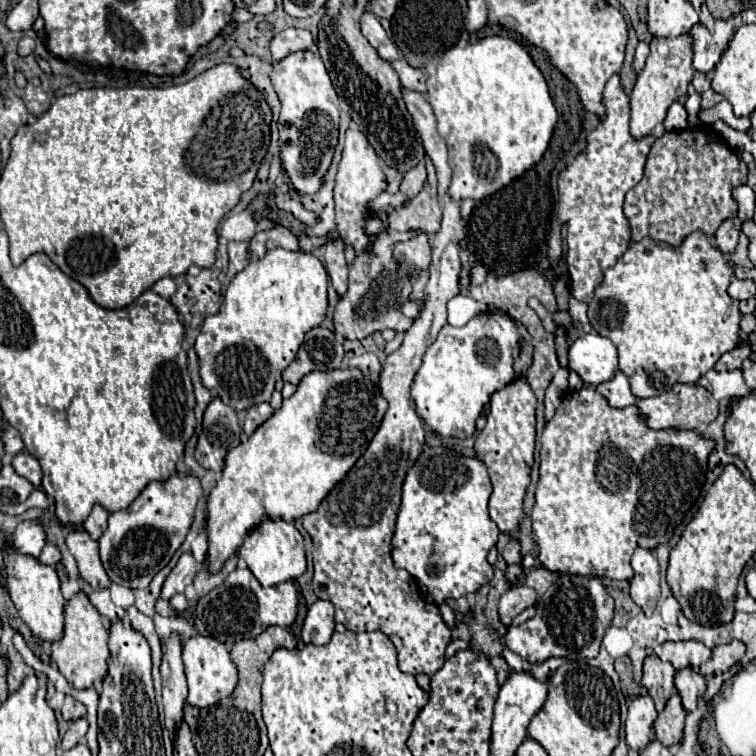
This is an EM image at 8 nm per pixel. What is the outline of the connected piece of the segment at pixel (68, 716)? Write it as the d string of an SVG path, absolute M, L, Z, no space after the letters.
M70 695L64 699L64 705L62 705L62 717L66 719L66 721L72 721L72 719L80 719L80 717L84 717L86 715L86 707L80 703L80 701L76 701L76 699L72 699Z

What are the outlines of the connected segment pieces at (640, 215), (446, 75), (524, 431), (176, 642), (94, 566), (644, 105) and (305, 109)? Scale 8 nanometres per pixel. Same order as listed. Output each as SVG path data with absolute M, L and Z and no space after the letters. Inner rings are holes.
M710 127L666 131L648 153L642 181L626 193L624 213L632 227L632 241L652 237L676 247L694 229L714 235L724 219L736 215L738 205L732 199L732 189L746 183L746 173L738 153L720 145Z
M486 35L476 43L466 47L452 47L442 55L442 61L436 65L436 73L428 77L428 103L434 109L438 119L438 133L448 143L452 183L448 193L454 199L484 199L512 179L536 165L544 151L548 149L558 113L550 97L544 75L528 55L528 51L510 37Z
M526 377L514 379L510 385L498 389L490 399L486 427L478 433L474 451L488 467L492 481L490 519L498 525L500 533L516 535L524 519L524 497L530 485L530 471L534 465L534 437L536 437L536 395Z
M172 635L172 639L168 639L168 643L164 643L164 655L162 655L162 665L160 665L164 715L166 715L166 727L170 731L170 737L174 737L174 727L182 719L182 707L184 707L186 695L188 695L186 673L184 673L180 649L182 649L180 639L176 639L176 635Z
M74 531L66 537L66 547L78 563L80 577L86 579L92 589L110 587L110 579L98 557L98 541L94 541L86 531Z
M688 33L678 35L676 39L654 37L650 43L650 55L646 59L646 67L638 75L632 95L630 95L630 133L640 139L650 135L666 117L668 107L686 95L686 89L692 81L692 39Z
M296 51L274 63L272 83L282 101L278 119L280 151L290 185L300 193L316 193L338 143L338 95L322 59L312 51Z

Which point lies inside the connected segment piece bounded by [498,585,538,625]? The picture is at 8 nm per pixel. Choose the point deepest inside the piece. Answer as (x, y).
(517, 599)

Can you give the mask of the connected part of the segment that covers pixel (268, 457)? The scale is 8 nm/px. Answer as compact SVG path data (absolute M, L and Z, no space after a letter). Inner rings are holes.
M360 369L312 371L312 373L304 375L304 379L298 383L298 391L296 391L290 399L284 399L284 401L282 401L282 407L280 407L278 411L274 411L274 415L272 415L268 421L264 421L264 423L248 437L246 443L240 443L238 447L234 447L234 449L228 451L228 455L226 455L224 473L222 473L220 481L216 483L216 487L212 489L210 497L208 497L208 505L206 505L206 513L208 513L208 557L210 557L210 571L218 571L218 569L222 567L222 563L238 551L238 547L240 547L244 535L248 533L248 529L240 529L240 507L242 507L242 503L244 503L244 509L242 509L242 511L244 511L244 515L248 517L248 521L242 523L244 527L254 527L254 525L256 525L256 499L262 503L262 507L264 507L264 511L266 511L268 517L280 517L280 519L284 519L284 521L294 521L294 519L300 519L302 515L308 515L308 513L316 511L316 507L318 507L320 501L328 495L328 491L330 491L336 483L340 483L340 479L344 479L344 475L354 467L356 459L360 459L360 455L366 451L368 443L372 441L372 435L376 435L376 431L378 431L378 427L380 427L380 419L384 419L384 411L386 411L386 409L388 409L388 401L380 395L380 387L378 387L370 377L366 377Z

